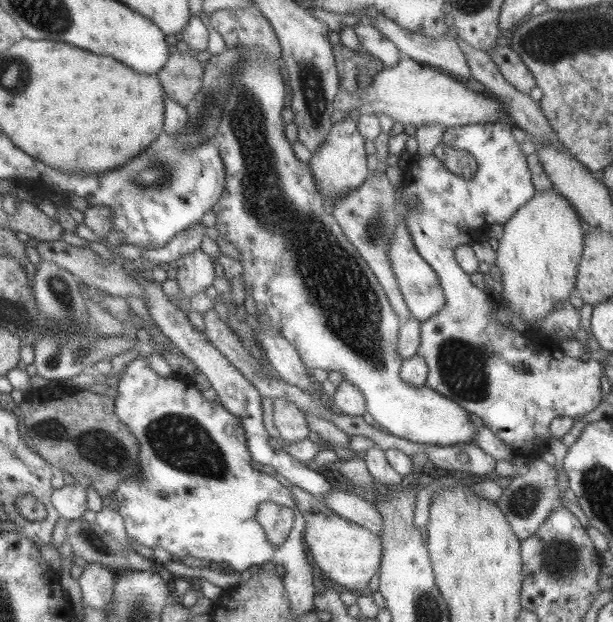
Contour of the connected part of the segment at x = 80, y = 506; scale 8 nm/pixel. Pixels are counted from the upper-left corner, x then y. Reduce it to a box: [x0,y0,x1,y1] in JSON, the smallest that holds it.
[50,482,87,521]

